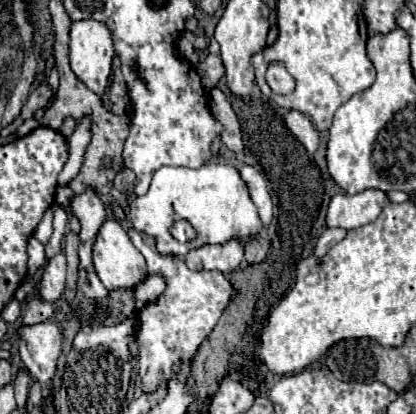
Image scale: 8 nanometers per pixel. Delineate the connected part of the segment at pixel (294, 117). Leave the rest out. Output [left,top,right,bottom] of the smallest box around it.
[287,110,319,154]

